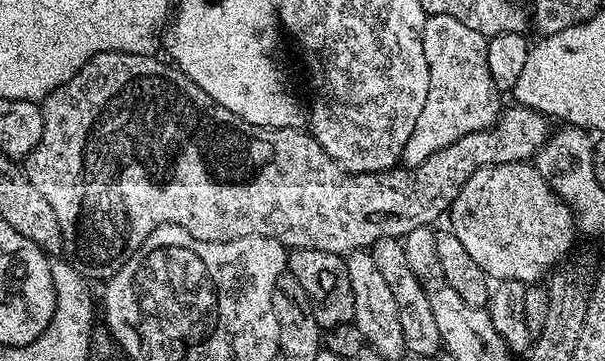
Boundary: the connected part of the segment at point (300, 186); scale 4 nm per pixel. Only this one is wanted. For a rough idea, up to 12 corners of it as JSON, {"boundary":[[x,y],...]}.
{"boundary":[[154,54],[41,101],[24,161],[74,269],[152,230],[349,254],[533,161],[531,108],[415,168],[341,168]]}

